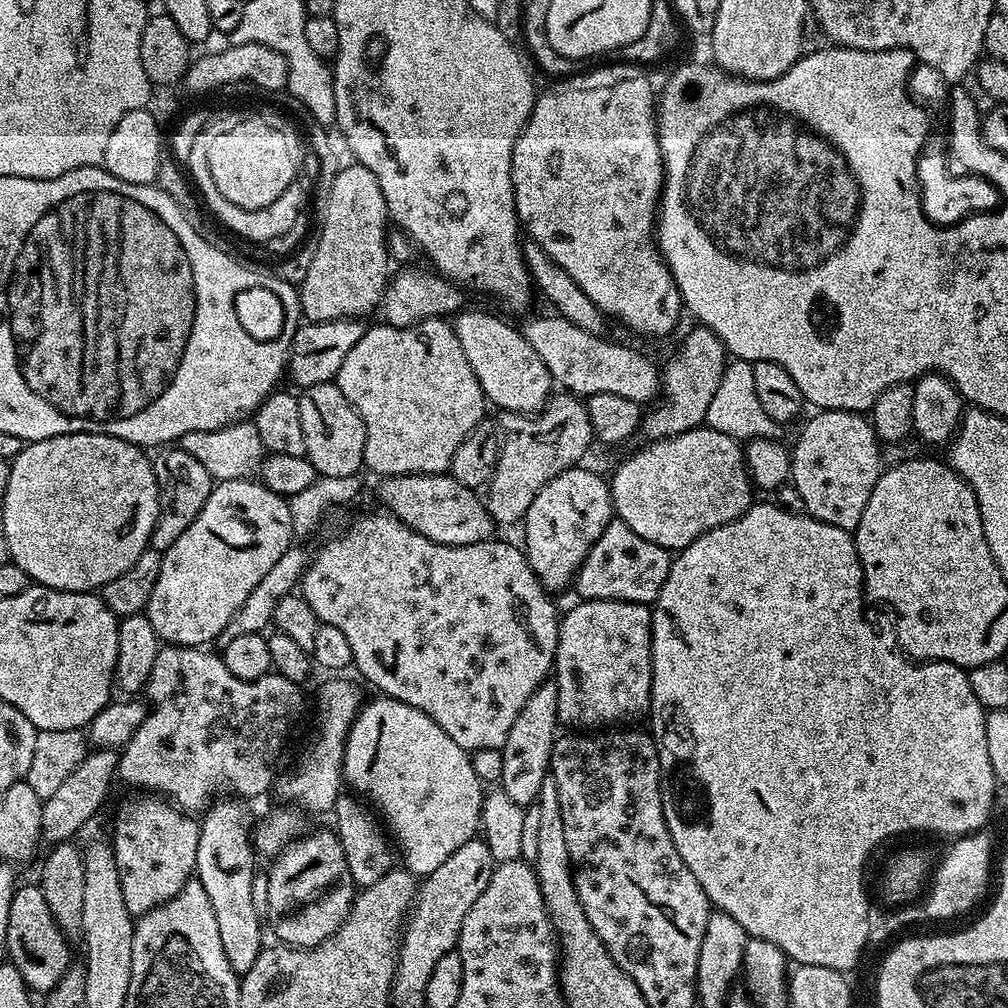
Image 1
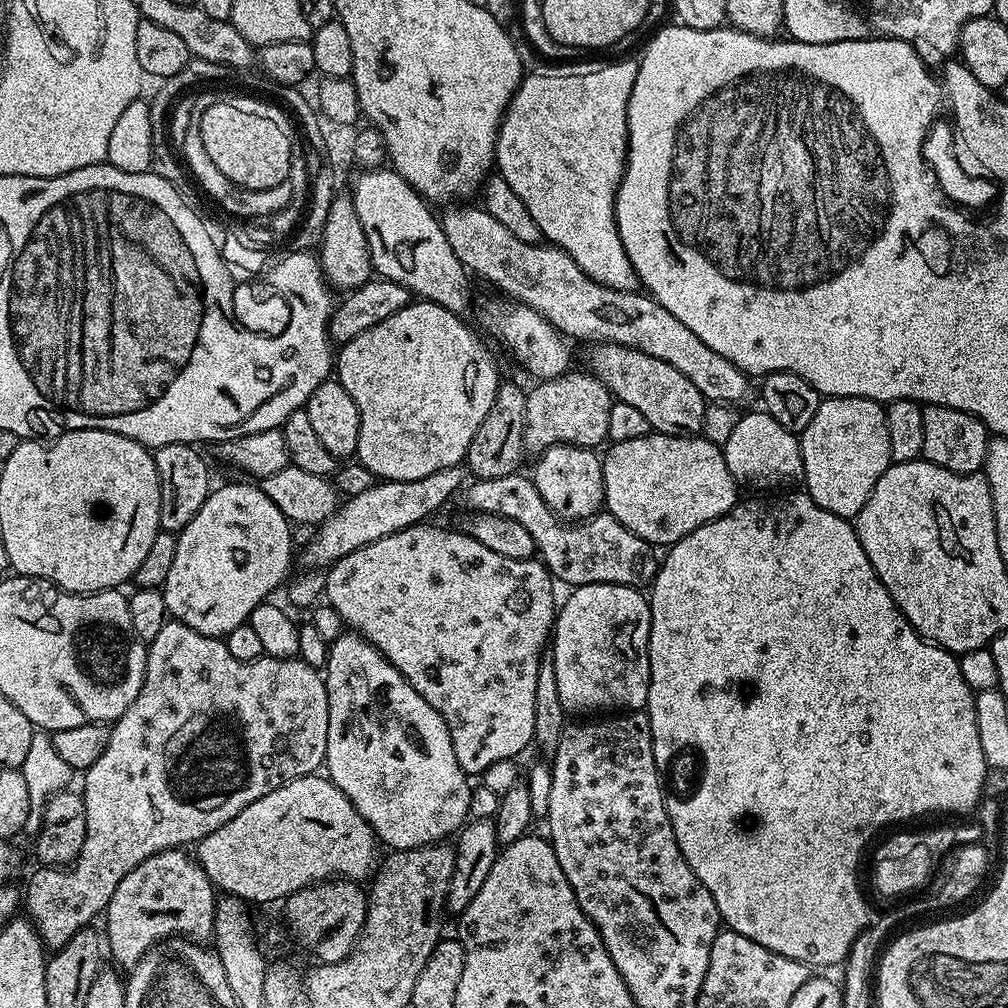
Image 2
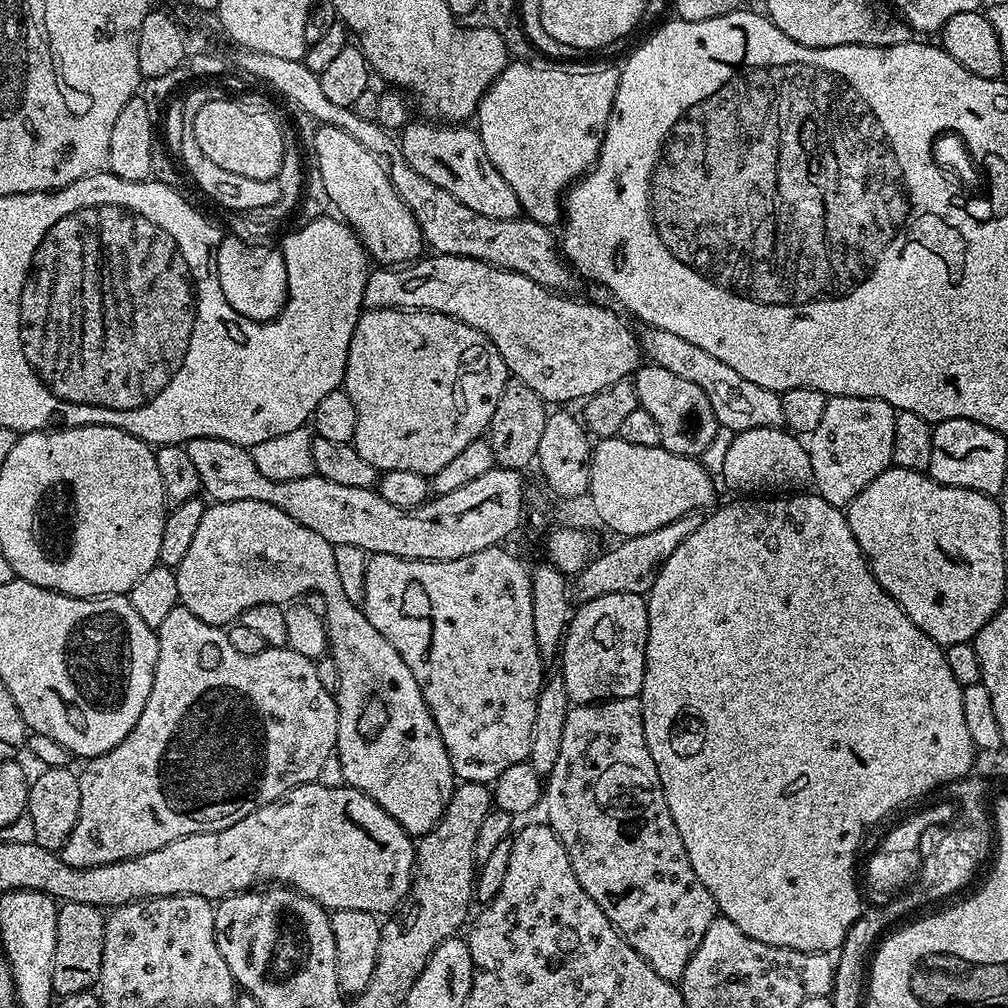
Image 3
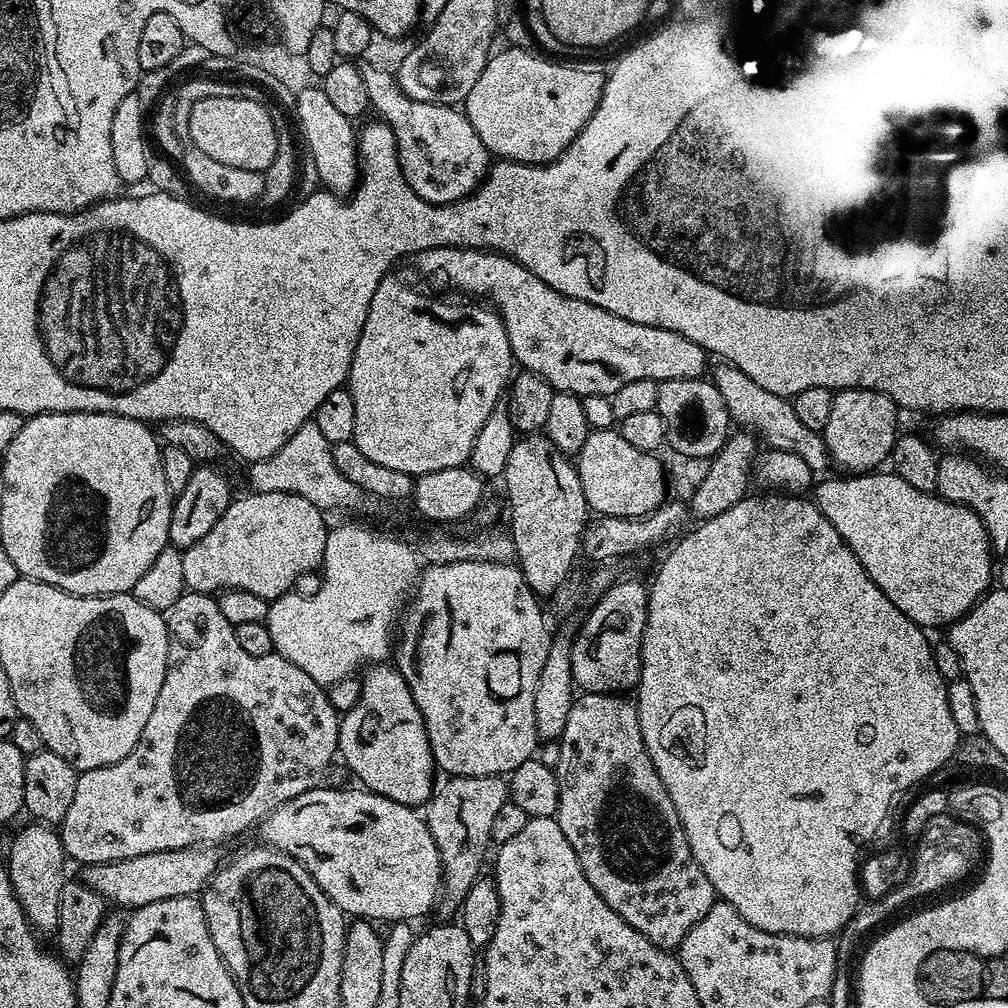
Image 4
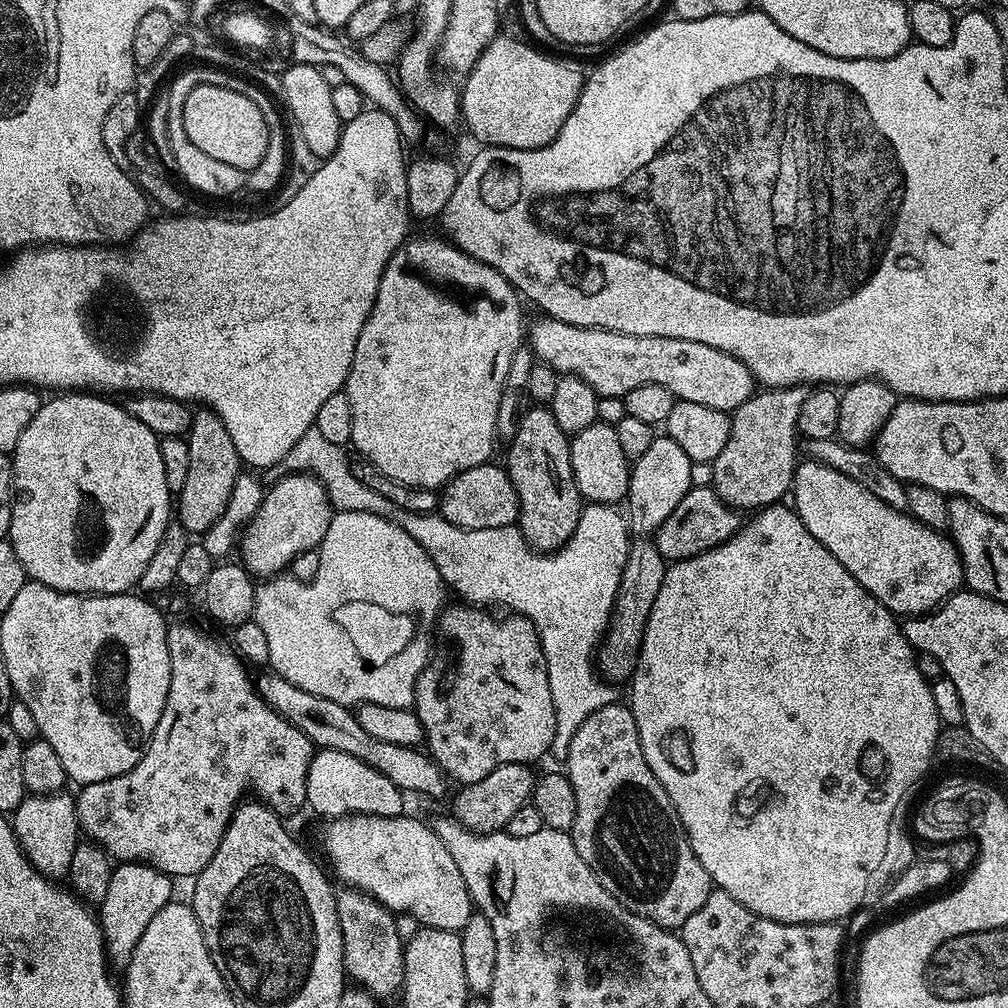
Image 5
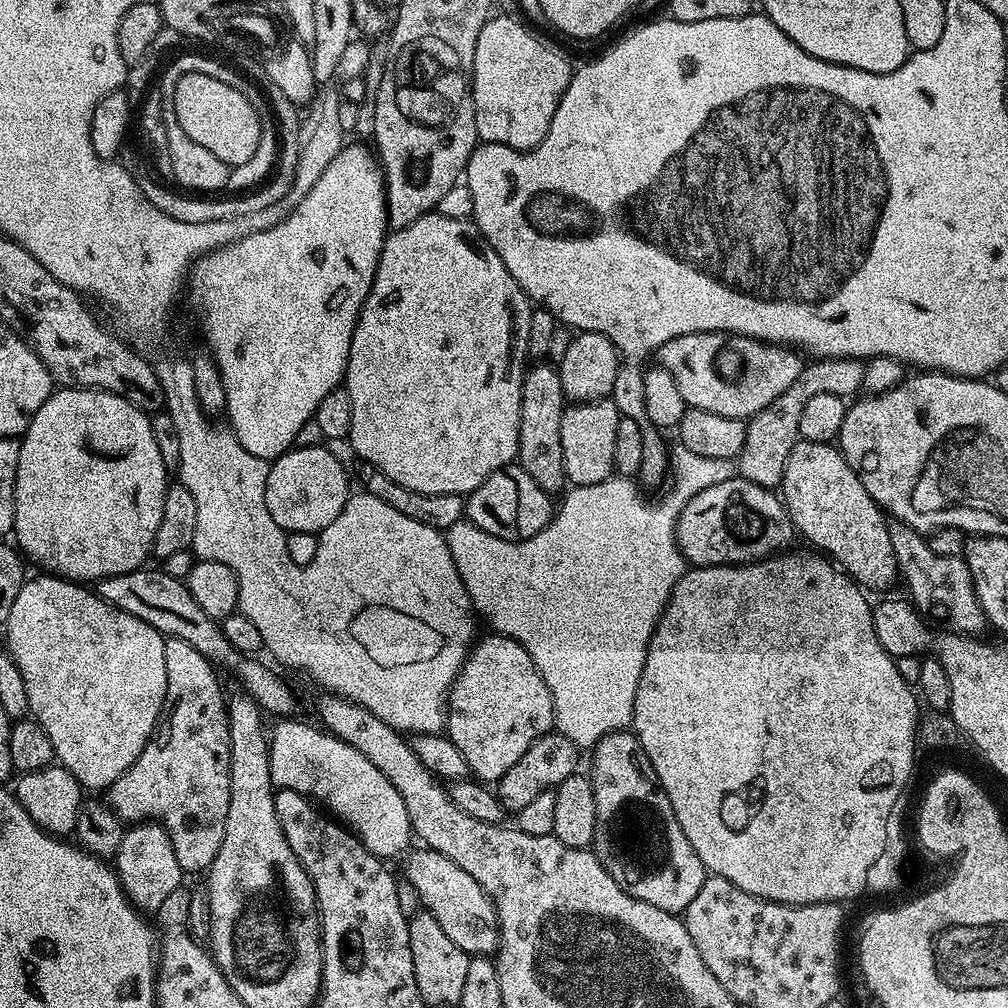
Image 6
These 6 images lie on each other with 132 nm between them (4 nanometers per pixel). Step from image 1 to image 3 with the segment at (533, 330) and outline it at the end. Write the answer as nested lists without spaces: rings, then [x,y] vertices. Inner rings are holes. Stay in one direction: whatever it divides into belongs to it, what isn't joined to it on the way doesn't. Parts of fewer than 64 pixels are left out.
[[[651,362],[636,369],[634,383],[639,407],[654,417],[654,422],[658,422],[660,447],[674,454],[703,457],[703,452],[711,446],[718,433],[710,398],[706,398],[706,394],[702,394],[694,382],[686,382],[686,378],[678,378],[678,374],[670,374],[670,370],[662,370],[662,366]]]

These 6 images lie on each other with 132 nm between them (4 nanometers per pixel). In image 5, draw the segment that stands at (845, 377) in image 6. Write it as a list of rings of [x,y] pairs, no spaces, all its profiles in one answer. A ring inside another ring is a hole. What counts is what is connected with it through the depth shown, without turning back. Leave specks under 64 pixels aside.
[[[802,384],[793,388],[768,388],[753,394],[731,413],[730,438],[722,454],[710,465],[711,487],[732,508],[759,510],[781,503],[789,495],[796,476],[798,414],[809,389]]]

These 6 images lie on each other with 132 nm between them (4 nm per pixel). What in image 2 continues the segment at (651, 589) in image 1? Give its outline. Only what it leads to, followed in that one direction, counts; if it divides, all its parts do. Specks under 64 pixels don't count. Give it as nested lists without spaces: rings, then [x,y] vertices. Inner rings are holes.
[[[513,474],[502,478],[490,478],[489,480],[476,480],[467,485],[463,493],[464,500],[469,504],[472,512],[489,512],[506,518],[514,518],[521,526],[526,526],[530,536],[534,538],[539,559],[545,568],[552,573],[557,581],[560,580],[567,586],[578,584],[631,584],[643,585],[655,577],[658,567],[657,557],[652,557],[653,549],[638,534],[626,530],[618,518],[614,518],[607,510],[601,510],[588,520],[579,522],[565,522],[559,516],[555,516],[542,500],[542,494],[538,494],[536,483],[527,475]]]

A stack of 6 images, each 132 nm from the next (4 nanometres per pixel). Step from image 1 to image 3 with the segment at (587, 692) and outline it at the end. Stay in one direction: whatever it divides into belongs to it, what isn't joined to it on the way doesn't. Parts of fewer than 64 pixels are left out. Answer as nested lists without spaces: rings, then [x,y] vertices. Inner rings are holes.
[[[602,594],[593,600],[585,600],[573,611],[571,620],[568,621],[568,631],[564,634],[562,651],[558,657],[559,675],[566,682],[566,694],[573,705],[598,704],[601,700],[617,700],[618,698],[630,698],[639,696],[644,681],[644,651],[648,641],[648,601],[644,596],[638,594]]]

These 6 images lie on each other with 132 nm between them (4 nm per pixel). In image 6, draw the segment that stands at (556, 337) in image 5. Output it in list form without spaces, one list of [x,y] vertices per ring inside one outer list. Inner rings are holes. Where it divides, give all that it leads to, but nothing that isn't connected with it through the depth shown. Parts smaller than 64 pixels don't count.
[[[691,332],[663,344],[658,349],[658,356],[659,367],[669,372],[674,382],[678,382],[678,390],[687,407],[710,410],[710,414],[722,414],[726,418],[743,421],[757,416],[770,406],[770,402],[774,402],[774,398],[778,398],[778,394],[790,390],[805,366],[799,351],[768,344],[753,336],[733,336],[731,332]]]

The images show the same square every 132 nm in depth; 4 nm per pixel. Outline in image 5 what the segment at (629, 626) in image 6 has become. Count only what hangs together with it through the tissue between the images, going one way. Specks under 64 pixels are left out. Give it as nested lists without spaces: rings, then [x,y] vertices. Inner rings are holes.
[[[309,434],[298,438],[298,442],[294,442],[294,450],[290,450],[290,454],[286,454],[286,458],[282,458],[280,464],[267,469],[266,476],[269,476],[269,481],[272,482],[279,480],[281,476],[293,474],[315,476],[322,482],[328,501],[336,512],[378,514],[402,526],[402,530],[406,530],[406,534],[410,534],[410,538],[414,538],[414,542],[418,542],[418,546],[422,546],[422,550],[430,554],[445,585],[451,591],[453,588],[460,595],[461,601],[472,606],[497,604],[498,607],[504,608],[500,610],[507,610],[509,613],[533,620],[540,632],[540,645],[544,650],[544,661],[550,678],[550,694],[554,698],[556,725],[551,751],[557,752],[560,758],[567,757],[570,742],[574,734],[578,734],[578,726],[582,726],[582,722],[586,722],[586,718],[590,718],[594,710],[602,710],[602,706],[617,703],[618,700],[615,690],[612,689],[615,687],[602,679],[594,663],[594,657],[605,632],[608,631],[608,621],[612,619],[612,610],[616,606],[616,595],[620,589],[620,576],[624,573],[628,561],[630,524],[622,515],[621,509],[611,504],[585,503],[581,507],[578,526],[572,537],[555,552],[538,552],[529,546],[519,527],[513,525],[497,526],[494,529],[463,529],[462,526],[454,526],[448,522],[441,514],[411,512],[394,506],[390,498],[382,498],[378,490],[370,490],[370,486],[354,478],[354,470],[350,470],[349,453],[346,454],[344,451],[341,445],[329,442],[321,436]]]

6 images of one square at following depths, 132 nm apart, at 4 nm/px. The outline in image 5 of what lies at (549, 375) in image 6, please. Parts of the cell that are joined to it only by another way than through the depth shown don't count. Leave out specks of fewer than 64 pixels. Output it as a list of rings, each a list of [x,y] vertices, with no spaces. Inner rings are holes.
[[[532,406],[521,415],[520,425],[516,428],[516,433],[510,437],[509,444],[512,445],[508,448],[506,469],[520,504],[519,530],[531,548],[538,552],[555,552],[574,534],[582,507],[582,497],[574,482],[572,445],[569,433],[564,432],[562,426],[558,426],[558,421],[554,419],[551,407]]]

